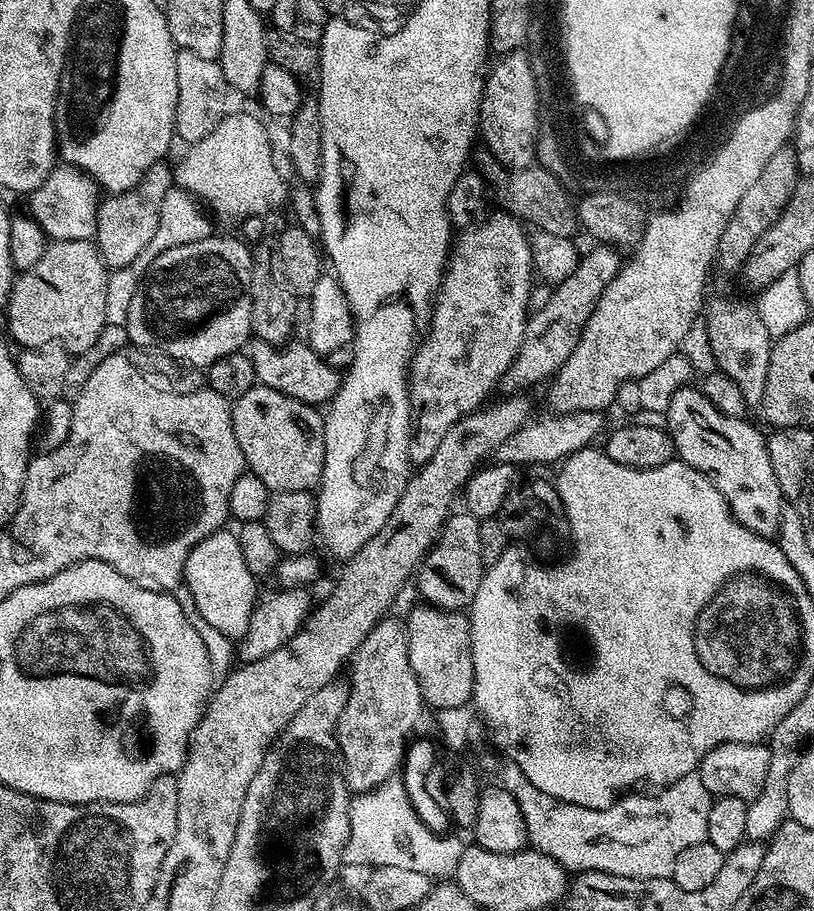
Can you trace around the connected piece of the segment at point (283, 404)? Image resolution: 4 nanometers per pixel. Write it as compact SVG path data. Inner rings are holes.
M256 383L232 404L232 425L238 438L238 446L244 455L247 471L266 482L269 493L282 490L312 492L322 478L324 469L324 416L313 405L303 404L278 390L270 390Z

